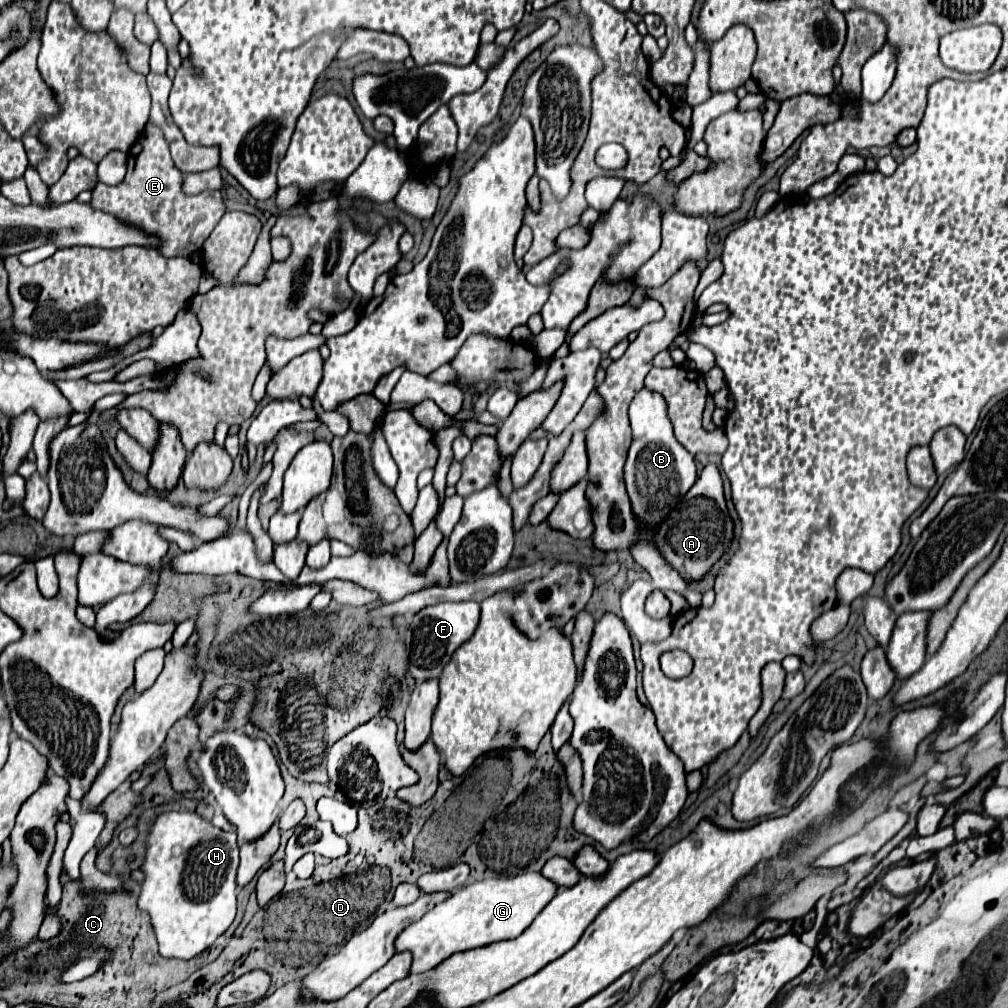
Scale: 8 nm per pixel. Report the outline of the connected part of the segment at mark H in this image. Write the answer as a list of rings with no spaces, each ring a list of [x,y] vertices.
[[[162,811],[150,821],[146,835],[146,859],[142,863],[144,881],[140,883],[138,909],[150,915],[156,931],[160,953],[176,959],[192,959],[208,949],[220,937],[236,915],[236,871],[238,871],[238,841],[234,831],[222,831],[210,819],[196,811]]]

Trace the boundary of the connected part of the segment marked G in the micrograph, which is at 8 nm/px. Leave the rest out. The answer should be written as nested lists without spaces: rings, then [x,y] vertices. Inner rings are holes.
[[[522,871],[514,877],[476,881],[454,891],[446,901],[438,903],[422,919],[406,927],[396,939],[396,951],[412,951],[414,961],[410,973],[426,973],[448,959],[452,953],[482,947],[502,939],[514,939],[554,899],[556,889],[558,887],[554,887],[554,883],[536,871]]]

